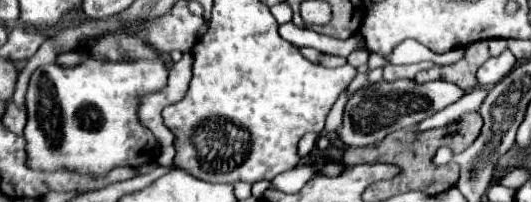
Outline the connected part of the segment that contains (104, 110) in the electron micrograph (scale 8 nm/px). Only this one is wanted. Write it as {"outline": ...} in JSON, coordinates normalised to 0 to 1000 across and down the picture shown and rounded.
{"outline":[[[164,282],[147,337],[111,337],[104,312],[72,337],[56,386],[45,505],[53,554],[45,634],[53,812],[75,842],[124,822],[147,851],[196,861],[215,822],[252,832],[290,802],[301,713],[279,634],[252,614],[264,604],[256,584],[256,485],[305,436],[313,376],[313,327],[298,297],[196,307]]]}

